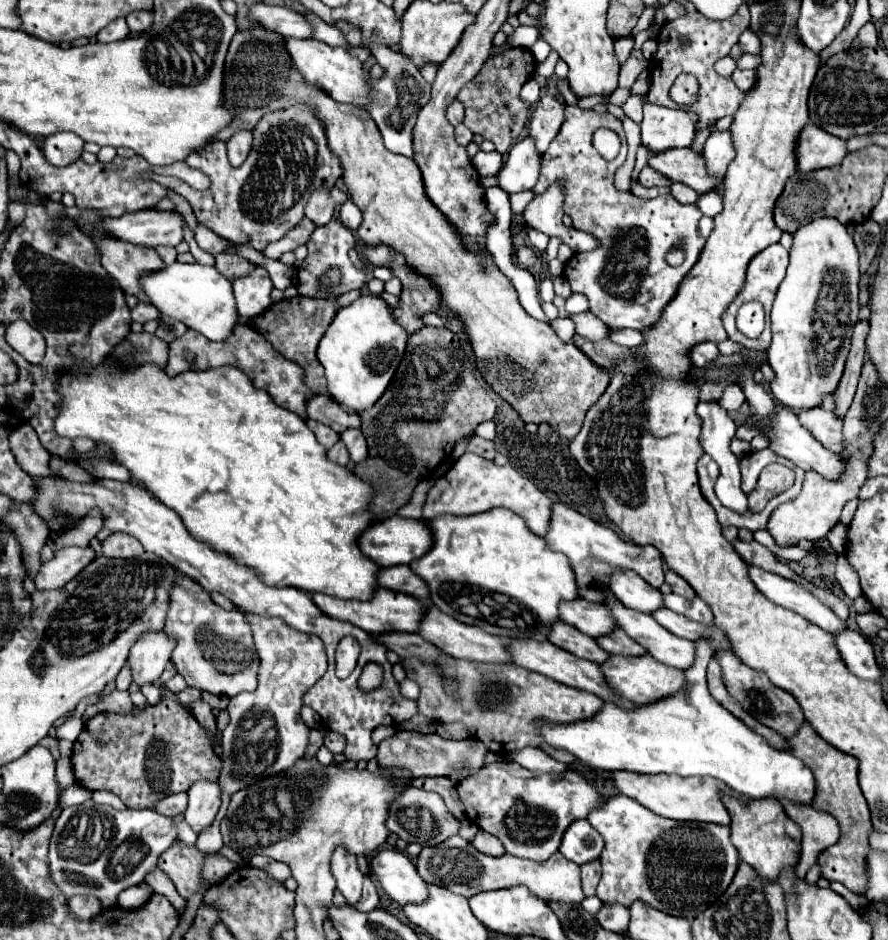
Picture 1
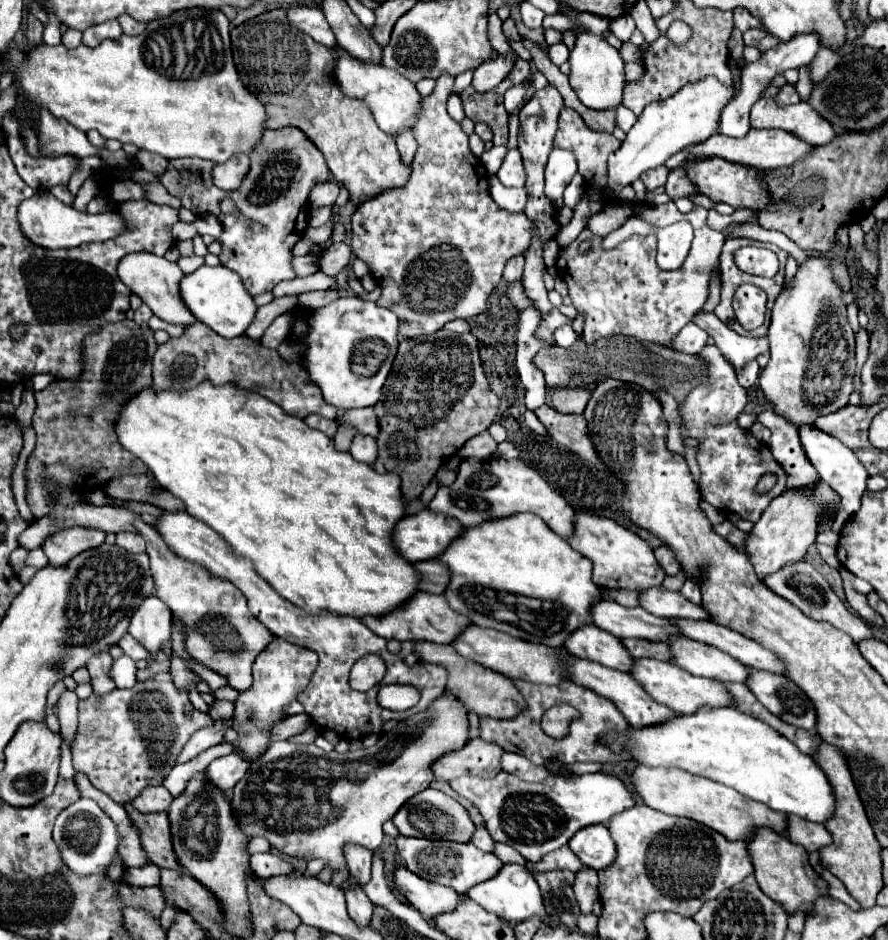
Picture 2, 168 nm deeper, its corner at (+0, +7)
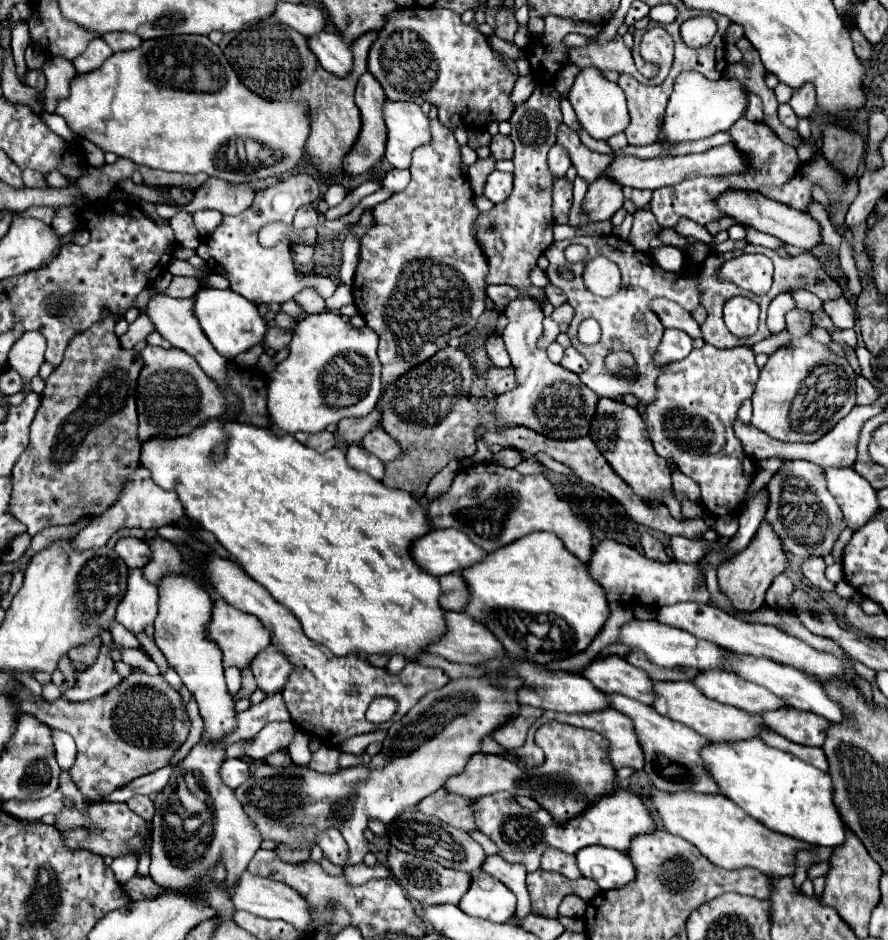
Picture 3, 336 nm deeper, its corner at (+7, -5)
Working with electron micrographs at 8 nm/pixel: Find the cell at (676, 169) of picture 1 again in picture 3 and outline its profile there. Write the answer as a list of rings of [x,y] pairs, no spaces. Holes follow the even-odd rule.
[[[740,190],[726,192],[718,200],[718,208],[722,208],[722,212],[726,216],[732,216],[732,218],[736,218],[742,224],[752,226],[752,228],[756,228],[756,230],[760,230],[764,234],[776,236],[782,242],[792,244],[792,246],[802,248],[802,250],[816,248],[818,244],[824,242],[822,234],[820,234],[820,224],[808,212],[794,210],[794,208],[790,208],[786,204],[780,204],[776,200],[770,200],[770,198],[766,198],[766,196],[758,194],[758,192],[740,192]]]

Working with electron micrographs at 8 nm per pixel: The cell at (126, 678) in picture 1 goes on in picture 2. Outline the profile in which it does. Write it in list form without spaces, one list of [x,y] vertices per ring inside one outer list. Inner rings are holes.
[[[125,634],[121,640],[119,640],[119,644],[117,644],[127,656],[131,656],[131,660],[133,662],[139,662],[139,660],[149,660],[149,652],[139,644],[139,642],[135,642],[129,634]]]

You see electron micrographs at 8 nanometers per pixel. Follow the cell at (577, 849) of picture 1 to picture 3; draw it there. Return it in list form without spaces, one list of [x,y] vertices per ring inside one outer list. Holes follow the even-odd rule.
[[[590,846],[582,848],[578,854],[578,866],[582,874],[590,880],[594,880],[602,890],[614,890],[630,884],[636,876],[636,868],[632,860],[618,850],[602,848],[602,846]]]

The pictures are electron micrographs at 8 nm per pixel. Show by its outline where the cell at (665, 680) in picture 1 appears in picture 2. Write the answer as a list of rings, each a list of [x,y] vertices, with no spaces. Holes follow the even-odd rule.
[[[635,658],[631,666],[631,676],[645,688],[645,692],[657,700],[659,704],[669,706],[675,712],[697,712],[701,706],[731,706],[731,698],[725,690],[725,686],[717,680],[693,676],[687,670],[671,664],[671,662],[661,662],[653,658]]]

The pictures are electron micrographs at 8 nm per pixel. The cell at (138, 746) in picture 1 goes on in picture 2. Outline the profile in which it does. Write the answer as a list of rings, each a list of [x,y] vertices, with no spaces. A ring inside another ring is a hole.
[[[167,674],[137,682],[129,690],[113,690],[105,696],[91,694],[87,700],[79,702],[79,732],[71,744],[73,768],[75,772],[83,772],[95,788],[111,796],[117,804],[127,804],[147,786],[161,786],[165,776],[177,764],[177,754],[181,754],[189,736],[201,728],[211,728],[213,724],[215,720],[207,712],[195,710],[187,692],[177,690]]]

